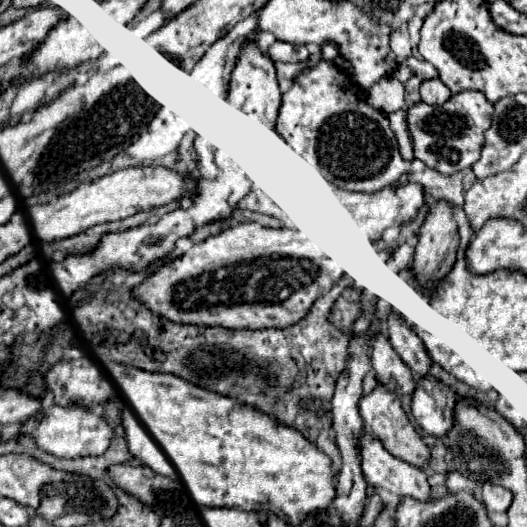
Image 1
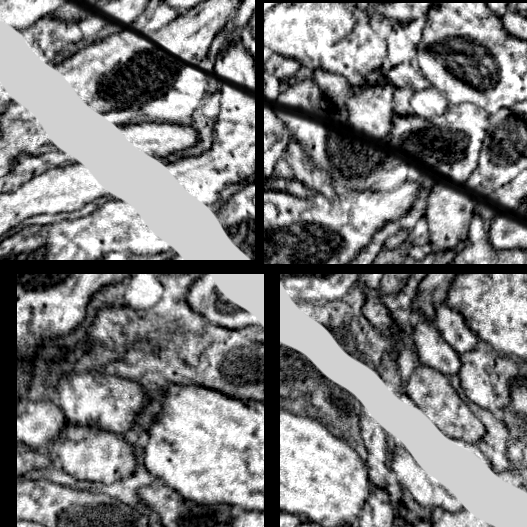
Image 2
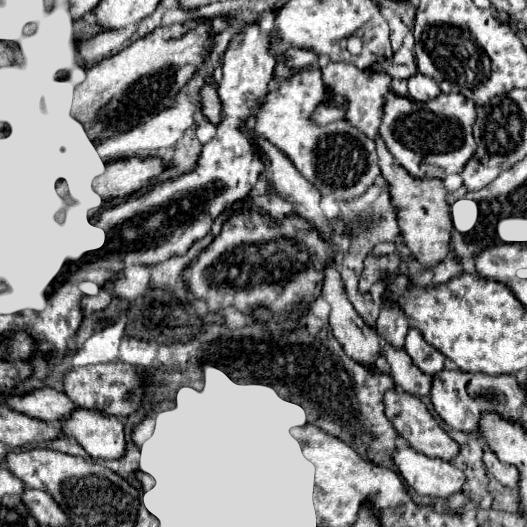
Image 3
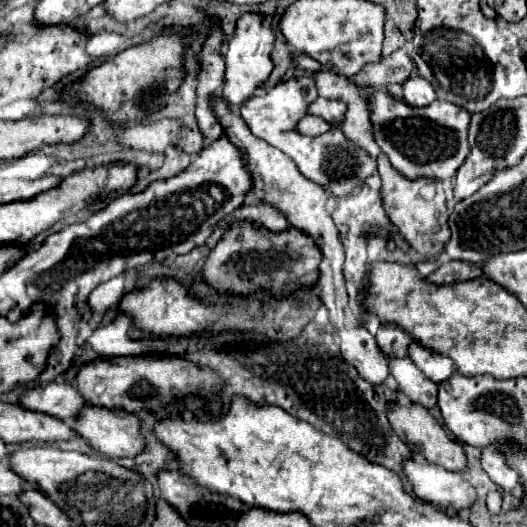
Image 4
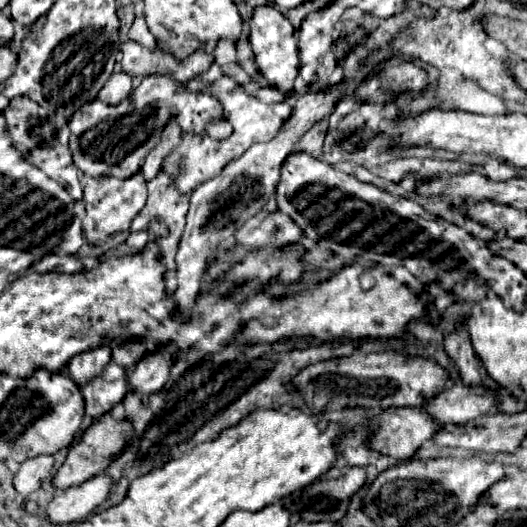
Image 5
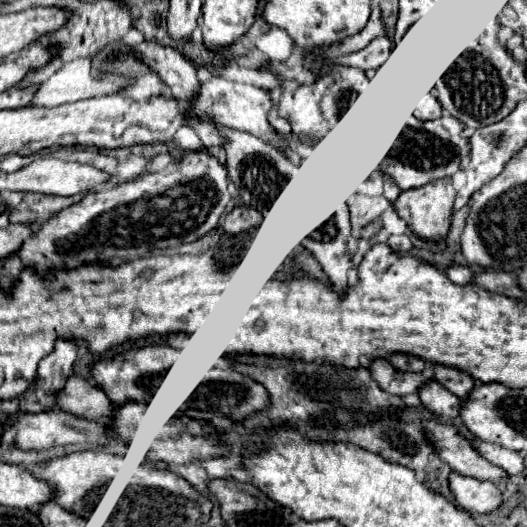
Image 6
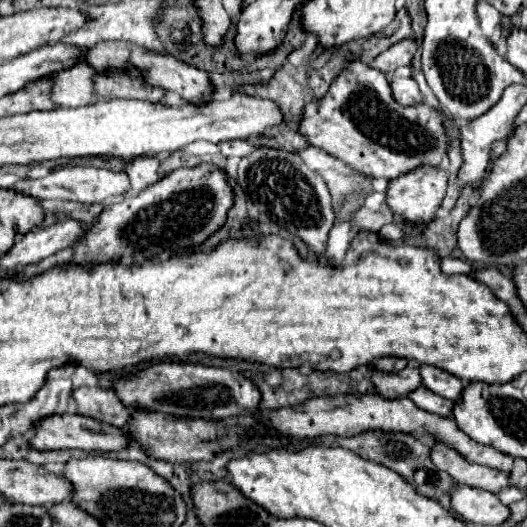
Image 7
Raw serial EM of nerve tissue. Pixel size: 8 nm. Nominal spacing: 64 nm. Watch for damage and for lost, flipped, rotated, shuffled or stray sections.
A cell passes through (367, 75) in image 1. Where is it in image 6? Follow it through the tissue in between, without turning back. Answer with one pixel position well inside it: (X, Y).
(326, 10)

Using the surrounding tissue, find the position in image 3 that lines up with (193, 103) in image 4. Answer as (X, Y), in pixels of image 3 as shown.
(192, 101)

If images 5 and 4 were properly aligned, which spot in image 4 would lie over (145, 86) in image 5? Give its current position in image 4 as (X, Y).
(384, 90)

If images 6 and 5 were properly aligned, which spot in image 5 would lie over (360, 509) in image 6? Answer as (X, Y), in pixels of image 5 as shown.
(199, 510)

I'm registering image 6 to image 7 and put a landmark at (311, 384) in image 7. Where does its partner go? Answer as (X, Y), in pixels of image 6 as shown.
(324, 386)

